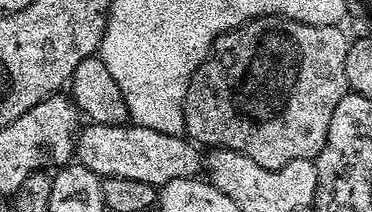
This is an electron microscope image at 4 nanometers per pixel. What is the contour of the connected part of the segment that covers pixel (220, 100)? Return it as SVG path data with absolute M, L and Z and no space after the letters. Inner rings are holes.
M264 17L252 19L250 23L236 27L233 31L219 36L215 40L206 61L195 71L191 83L187 87L187 96L183 98L183 130L188 140L202 145L204 148L224 147L229 151L236 151L261 165L265 169L279 171L289 161L298 159L314 160L315 156L325 145L325 137L329 129L329 121L333 117L333 109L337 109L337 101L348 94L347 78L345 77L345 57L349 46L349 38L343 32L342 26L314 27L308 23L298 23L296 19L284 19L282 17Z

